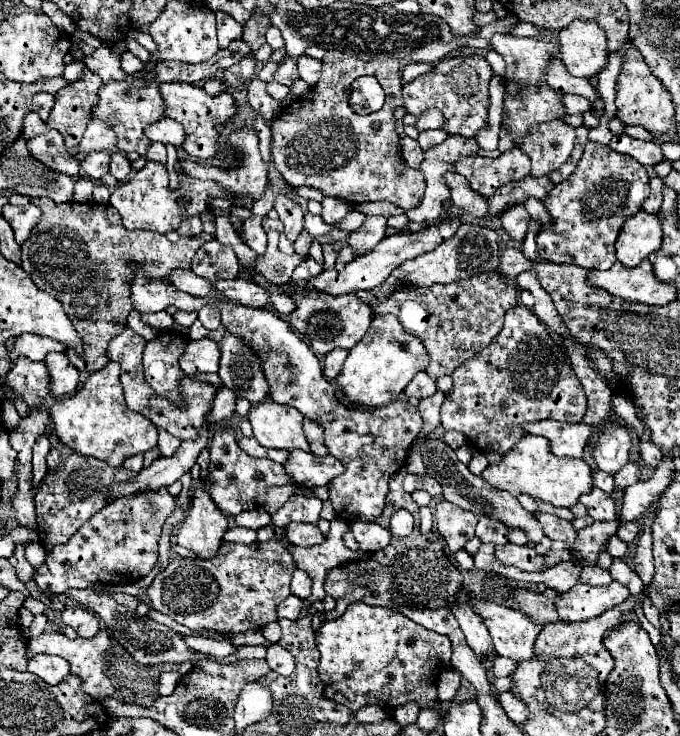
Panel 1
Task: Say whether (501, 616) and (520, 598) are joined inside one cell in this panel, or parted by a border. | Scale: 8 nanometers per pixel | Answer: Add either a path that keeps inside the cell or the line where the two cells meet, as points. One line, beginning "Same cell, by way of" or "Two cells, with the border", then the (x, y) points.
Two cells, with the border (501, 602), (505, 607), (520, 611), (521, 613), (523, 613), (523, 615), (528, 616), (528, 618), (531, 621), (533, 621), (533, 623), (542, 626)

